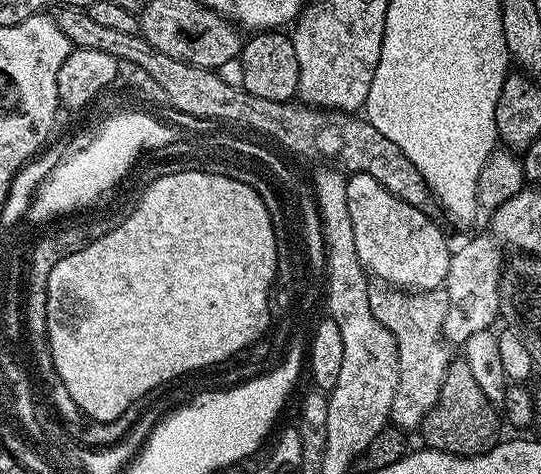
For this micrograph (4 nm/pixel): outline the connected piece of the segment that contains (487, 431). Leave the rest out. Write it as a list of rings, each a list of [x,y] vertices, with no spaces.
[[[456,359],[446,370],[444,385],[441,386],[440,397],[437,398],[436,405],[428,411],[418,429],[425,441],[423,444],[431,450],[452,452],[454,455],[482,455],[483,452],[490,450],[497,440],[498,419],[500,423],[497,408],[482,393],[466,361]]]

